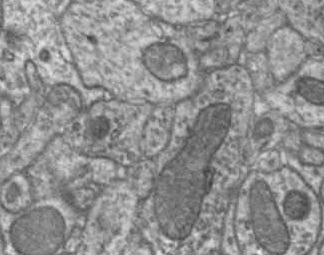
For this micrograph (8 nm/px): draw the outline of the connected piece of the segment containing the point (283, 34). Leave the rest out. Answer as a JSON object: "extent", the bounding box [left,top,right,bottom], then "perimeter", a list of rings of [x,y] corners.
{"extent":[265,25,308,83],"perimeter":[[[288,25],[278,28],[270,36],[265,53],[276,83],[285,81],[308,58],[305,41],[300,33]]]}

